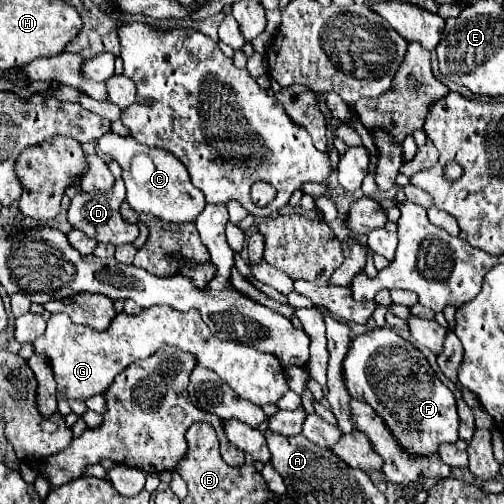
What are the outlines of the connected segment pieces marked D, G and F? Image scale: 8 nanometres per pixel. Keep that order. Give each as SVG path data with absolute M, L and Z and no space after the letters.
M117 179L113 191L99 191L99 193L77 193L71 199L69 205L69 223L75 229L81 229L85 235L97 239L99 243L111 243L111 245L123 245L133 243L139 235L139 229L135 225L129 225L121 219L119 205L125 199L125 185L121 179Z
M149 307L139 315L119 313L113 325L97 333L91 327L75 325L67 315L51 315L45 333L33 341L35 353L47 357L49 367L57 381L57 399L79 399L85 401L93 395L103 395L117 373L121 373L129 363L137 359L147 359L161 345L183 347L191 351L199 365L213 369L221 379L225 379L243 399L263 407L267 403L277 403L287 391L287 379L281 363L274 355L261 353L253 347L237 341L220 340L211 333L203 331L203 321L197 311L175 311L171 307Z
M373 329L351 339L343 359L343 381L353 399L361 399L375 409L399 447L409 455L433 455L439 445L459 439L453 393L439 381L425 355L393 329Z

